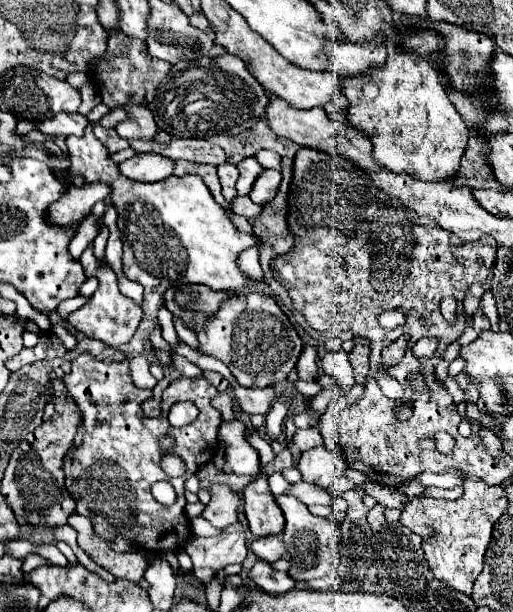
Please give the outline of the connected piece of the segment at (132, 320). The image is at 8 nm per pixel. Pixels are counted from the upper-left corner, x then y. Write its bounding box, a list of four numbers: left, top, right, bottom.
[68,245,142,347]

